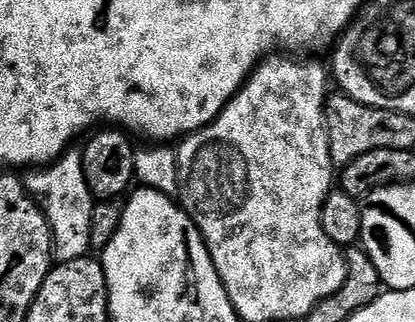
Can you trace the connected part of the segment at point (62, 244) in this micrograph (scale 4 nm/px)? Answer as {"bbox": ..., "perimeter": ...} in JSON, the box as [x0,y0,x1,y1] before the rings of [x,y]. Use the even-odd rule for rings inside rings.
{"bbox":[22,151,94,262],"perimeter":[[[69,151],[61,155],[51,165],[32,167],[23,174],[22,180],[26,191],[36,200],[36,206],[46,215],[52,232],[52,248],[57,262],[73,261],[79,257],[89,256],[90,215],[94,198],[86,183],[84,155],[80,151]]]}

